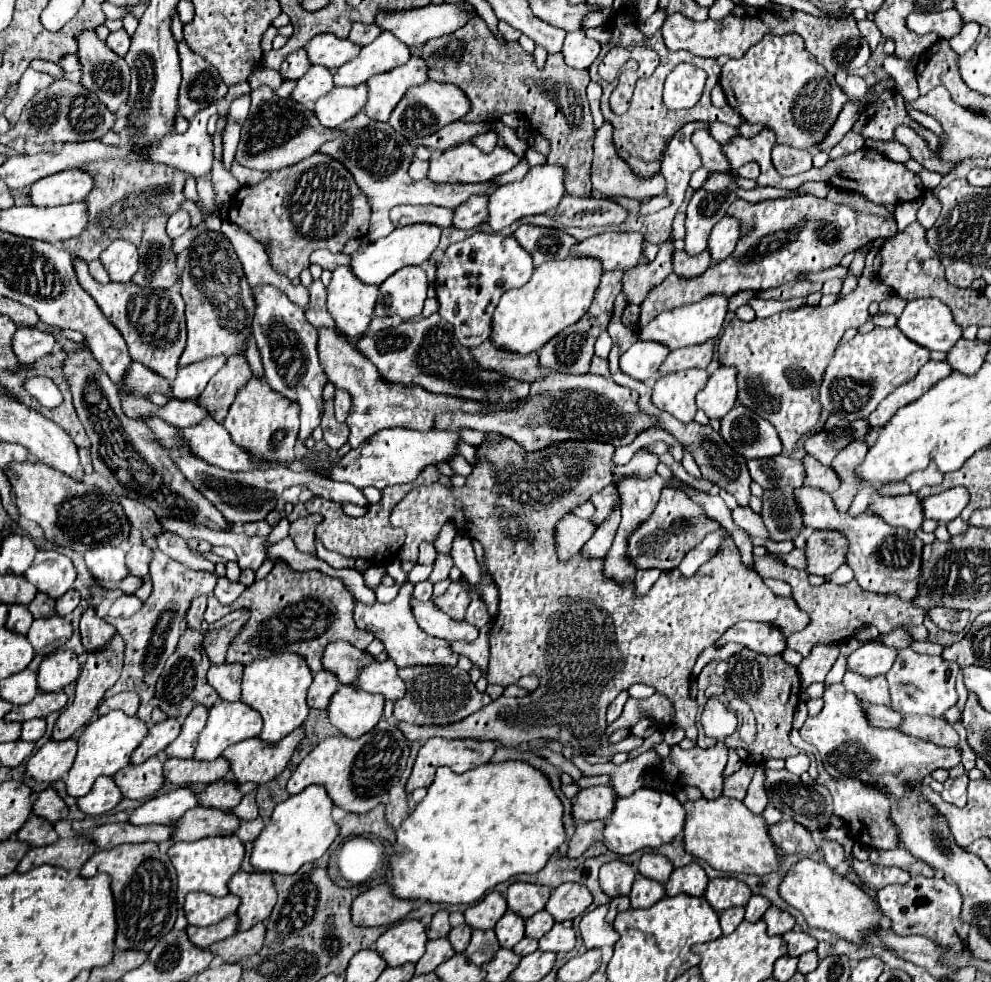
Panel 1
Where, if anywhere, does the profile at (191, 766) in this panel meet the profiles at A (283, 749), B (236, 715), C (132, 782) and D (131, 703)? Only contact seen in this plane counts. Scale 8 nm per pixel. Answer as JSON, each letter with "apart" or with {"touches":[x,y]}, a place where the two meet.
{"A":{"touches":[228,763]},"B":{"touches":[207,759]},"C":{"touches":[163,773]},"D":"apart"}

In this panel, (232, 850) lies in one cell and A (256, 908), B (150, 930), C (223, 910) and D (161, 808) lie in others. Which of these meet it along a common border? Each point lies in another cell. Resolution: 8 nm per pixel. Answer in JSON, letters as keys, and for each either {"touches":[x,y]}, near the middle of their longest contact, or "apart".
{"A":{"touches":[229,880]},"B":{"touches":[177,887]},"C":{"touches":[197,891]},"D":"apart"}

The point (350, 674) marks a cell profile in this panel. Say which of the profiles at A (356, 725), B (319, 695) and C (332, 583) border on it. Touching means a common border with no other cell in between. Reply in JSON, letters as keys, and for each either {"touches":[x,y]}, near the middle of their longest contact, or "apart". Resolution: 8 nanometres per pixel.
{"A":{"touches":[348,684]},"B":{"touches":[334,673]},"C":{"touches":[340,640]}}

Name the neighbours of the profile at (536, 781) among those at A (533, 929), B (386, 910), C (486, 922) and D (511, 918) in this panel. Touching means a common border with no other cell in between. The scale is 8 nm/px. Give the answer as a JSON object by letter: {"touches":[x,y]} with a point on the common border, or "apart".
{"A":"apart","B":{"touches":[395,893]},"C":{"touches":[481,897]},"D":"apart"}

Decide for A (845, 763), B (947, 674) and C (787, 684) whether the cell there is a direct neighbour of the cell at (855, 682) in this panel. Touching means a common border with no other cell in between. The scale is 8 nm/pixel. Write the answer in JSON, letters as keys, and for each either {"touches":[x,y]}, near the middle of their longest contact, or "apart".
{"A":{"touches":[853,692]},"B":{"touches":[888,688]},"C":"apart"}

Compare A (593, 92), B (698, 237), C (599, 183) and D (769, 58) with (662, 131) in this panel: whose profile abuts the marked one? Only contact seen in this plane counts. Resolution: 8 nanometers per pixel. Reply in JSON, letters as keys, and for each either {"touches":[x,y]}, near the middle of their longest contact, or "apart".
{"A":{"touches":[600,107]},"B":"apart","C":{"touches":[622,156]},"D":{"touches":[736,111]}}

